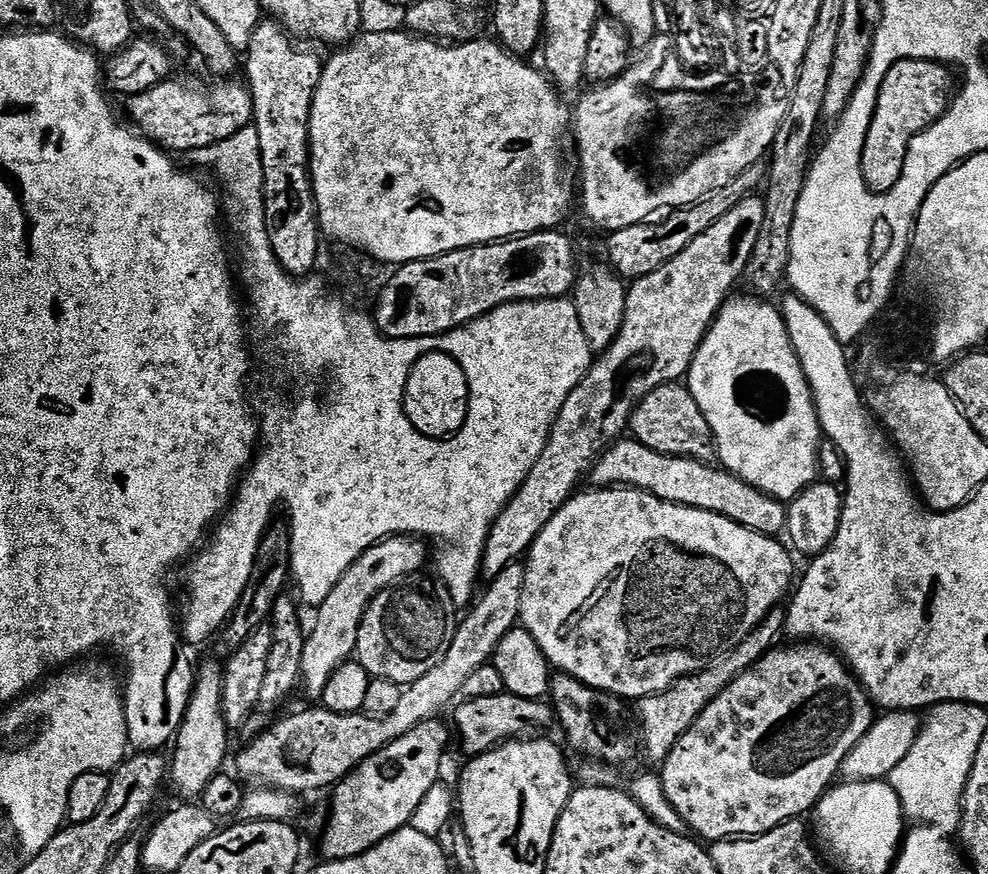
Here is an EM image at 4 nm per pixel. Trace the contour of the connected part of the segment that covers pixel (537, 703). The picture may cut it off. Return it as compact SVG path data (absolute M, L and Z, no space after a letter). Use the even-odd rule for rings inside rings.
M506 691L493 694L490 698L461 699L455 708L456 728L460 731L460 748L468 758L489 752L506 740L539 733L536 732L539 728L548 728L551 724L553 727L554 724L553 709L544 700L518 698Z

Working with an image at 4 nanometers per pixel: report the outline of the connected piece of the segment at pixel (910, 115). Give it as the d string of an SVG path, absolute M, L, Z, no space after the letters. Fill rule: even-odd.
M955 60L946 62L906 62L892 68L878 84L866 126L859 139L860 183L865 191L881 196L890 194L903 180L908 161L908 138L930 123L933 113L928 110L928 99L940 88L940 79L947 73L961 71Z

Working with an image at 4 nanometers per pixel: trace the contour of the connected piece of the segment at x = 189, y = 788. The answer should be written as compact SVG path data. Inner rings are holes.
M199 665L192 685L192 697L186 706L186 714L176 731L174 745L176 749L170 756L170 784L176 787L176 792L185 801L195 801L206 790L206 782L214 778L225 767L224 759L228 756L228 735L230 729L224 723L222 710L222 686L224 673L221 665Z

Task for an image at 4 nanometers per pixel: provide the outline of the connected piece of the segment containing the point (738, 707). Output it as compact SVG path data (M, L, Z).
M792 642L789 645L789 648L773 647L772 651L767 652L761 660L754 662L754 666L750 666L742 674L738 674L724 690L719 692L714 698L714 702L710 702L710 706L706 706L706 710L702 710L702 714L698 714L698 718L692 723L690 730L686 730L686 734L682 734L682 738L678 738L674 750L670 750L670 754L662 761L662 767L658 773L662 786L665 788L666 798L669 799L670 806L688 823L689 829L701 841L715 842L729 838L761 836L774 830L780 824L785 824L787 820L803 817L805 815L803 812L811 813L817 802L823 798L824 793L833 787L834 781L837 779L835 776L838 776L841 771L846 754L850 754L850 750L854 750L854 746L858 746L858 742L864 737L866 730L870 730L874 719L874 705L869 700L864 687L860 685L860 681L852 675L843 659L833 649L819 642Z

